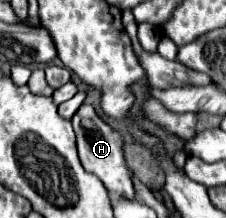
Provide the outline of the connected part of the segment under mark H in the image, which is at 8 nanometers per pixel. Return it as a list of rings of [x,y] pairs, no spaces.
[[[82,104],[80,110],[72,116],[72,126],[76,132],[76,144],[78,144],[78,156],[82,166],[98,176],[104,186],[108,188],[108,192],[114,198],[126,198],[126,200],[134,200],[134,186],[130,180],[130,170],[126,166],[124,154],[122,154],[122,138],[120,134],[116,134],[98,114],[90,104]]]

